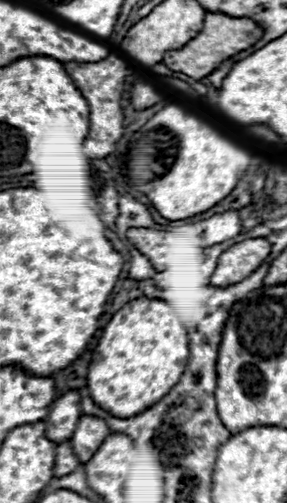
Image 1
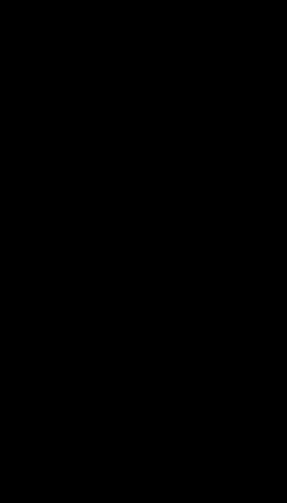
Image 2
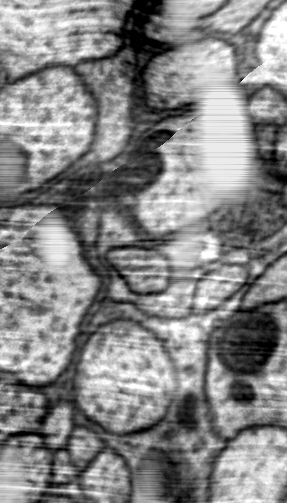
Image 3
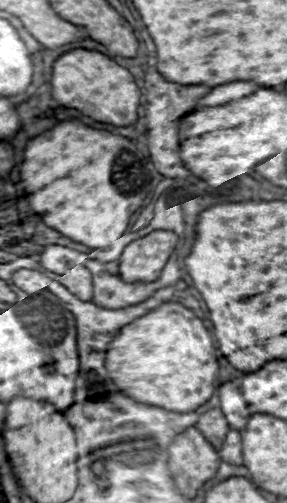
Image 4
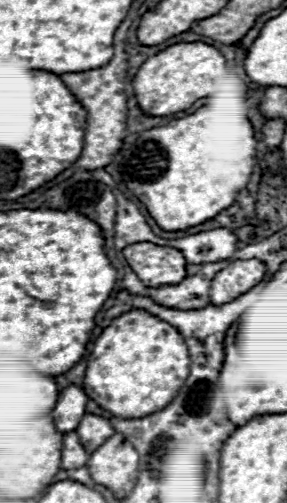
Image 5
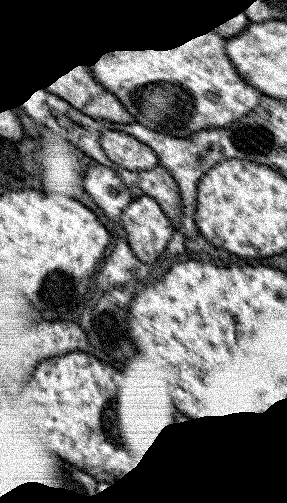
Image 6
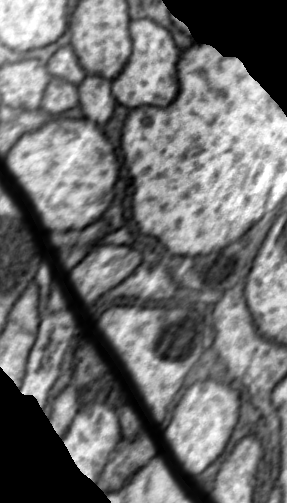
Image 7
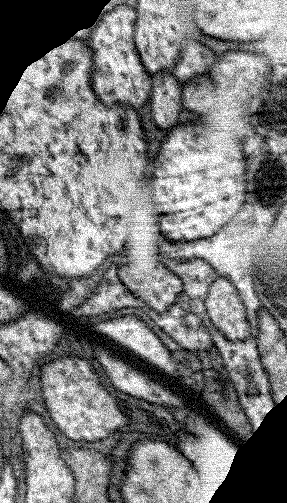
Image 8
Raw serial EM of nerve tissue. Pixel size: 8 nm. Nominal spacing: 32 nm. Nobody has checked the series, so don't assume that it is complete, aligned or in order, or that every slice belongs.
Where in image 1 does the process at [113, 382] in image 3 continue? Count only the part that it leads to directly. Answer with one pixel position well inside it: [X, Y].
[140, 352]

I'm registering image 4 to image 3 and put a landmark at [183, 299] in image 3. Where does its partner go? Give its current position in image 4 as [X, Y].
[104, 292]

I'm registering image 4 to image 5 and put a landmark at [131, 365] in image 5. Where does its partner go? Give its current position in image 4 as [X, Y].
[177, 356]

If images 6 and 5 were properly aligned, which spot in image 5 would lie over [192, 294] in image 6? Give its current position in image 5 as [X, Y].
[84, 274]

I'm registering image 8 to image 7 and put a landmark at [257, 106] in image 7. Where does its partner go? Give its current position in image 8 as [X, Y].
[20, 111]

